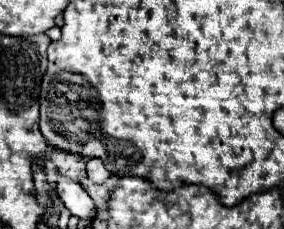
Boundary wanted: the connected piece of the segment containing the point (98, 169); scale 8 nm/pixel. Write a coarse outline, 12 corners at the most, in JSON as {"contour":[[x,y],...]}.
{"contour":[[102,160],[86,162],[86,174],[94,184],[104,184],[110,172]]}

